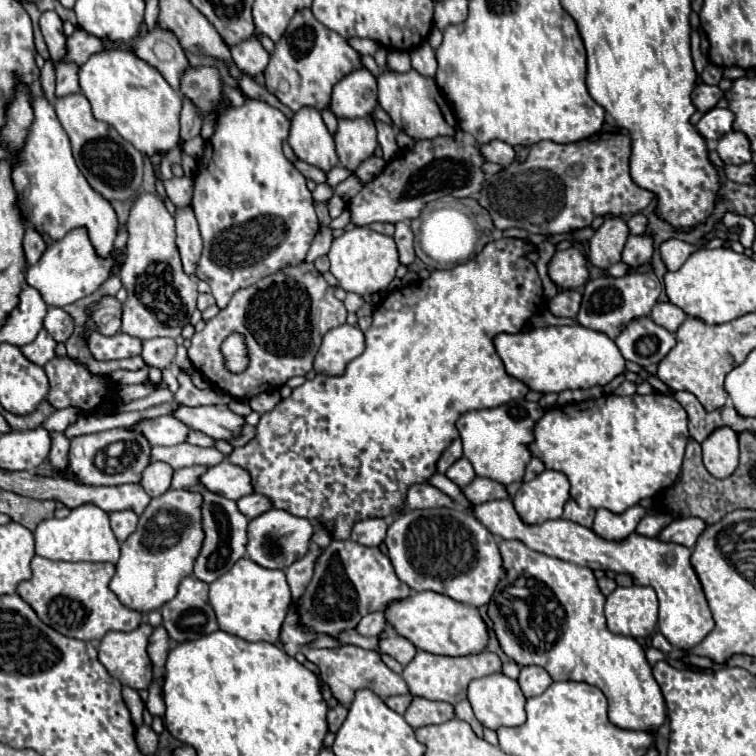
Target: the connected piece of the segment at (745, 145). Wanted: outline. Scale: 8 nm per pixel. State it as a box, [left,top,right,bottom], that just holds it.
[717,132,751,164]

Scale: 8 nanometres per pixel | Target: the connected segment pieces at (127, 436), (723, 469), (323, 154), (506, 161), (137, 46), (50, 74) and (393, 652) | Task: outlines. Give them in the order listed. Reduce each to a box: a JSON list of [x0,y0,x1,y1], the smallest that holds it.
[[57,428,151,486],[703,428,739,478],[287,106,339,172],[479,140,515,166],[129,24,189,90],[41,62,55,104],[379,634,417,666]]

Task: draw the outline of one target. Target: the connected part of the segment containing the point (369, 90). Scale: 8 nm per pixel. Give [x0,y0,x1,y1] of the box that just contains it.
[331,68,377,118]

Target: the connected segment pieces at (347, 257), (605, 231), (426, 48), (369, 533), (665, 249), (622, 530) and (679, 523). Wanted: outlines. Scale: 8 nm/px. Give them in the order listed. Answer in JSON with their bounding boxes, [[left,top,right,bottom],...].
[[329,226,399,294],[589,218,629,268],[409,42,437,78],[351,518,387,546],[661,240,695,272],[593,506,645,542],[659,518,707,548]]

